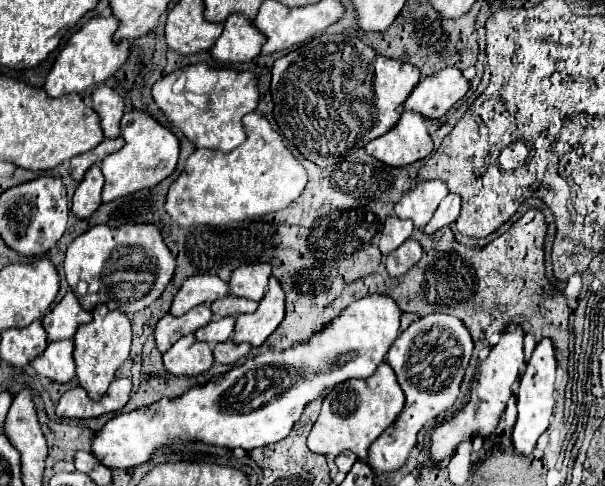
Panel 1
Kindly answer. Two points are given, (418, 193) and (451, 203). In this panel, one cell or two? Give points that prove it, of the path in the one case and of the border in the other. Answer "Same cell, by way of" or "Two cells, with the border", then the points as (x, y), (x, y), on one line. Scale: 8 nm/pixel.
Two cells, with the border (422, 229), (435, 215), (441, 200), (450, 193)

